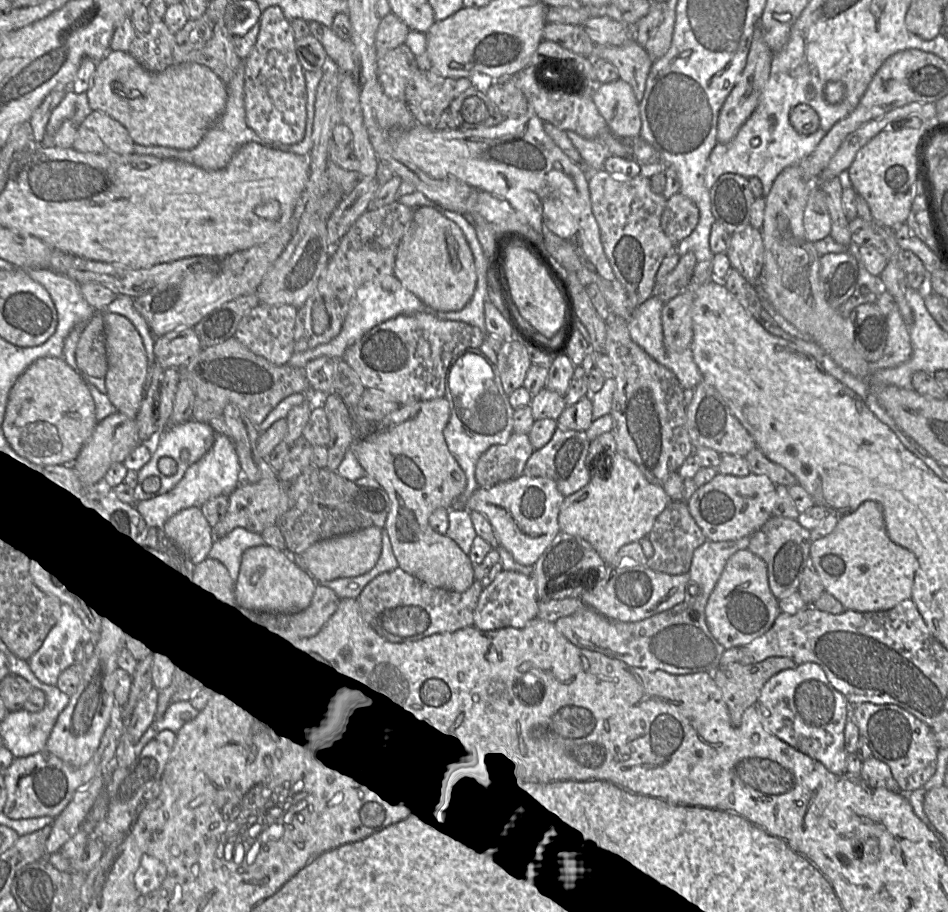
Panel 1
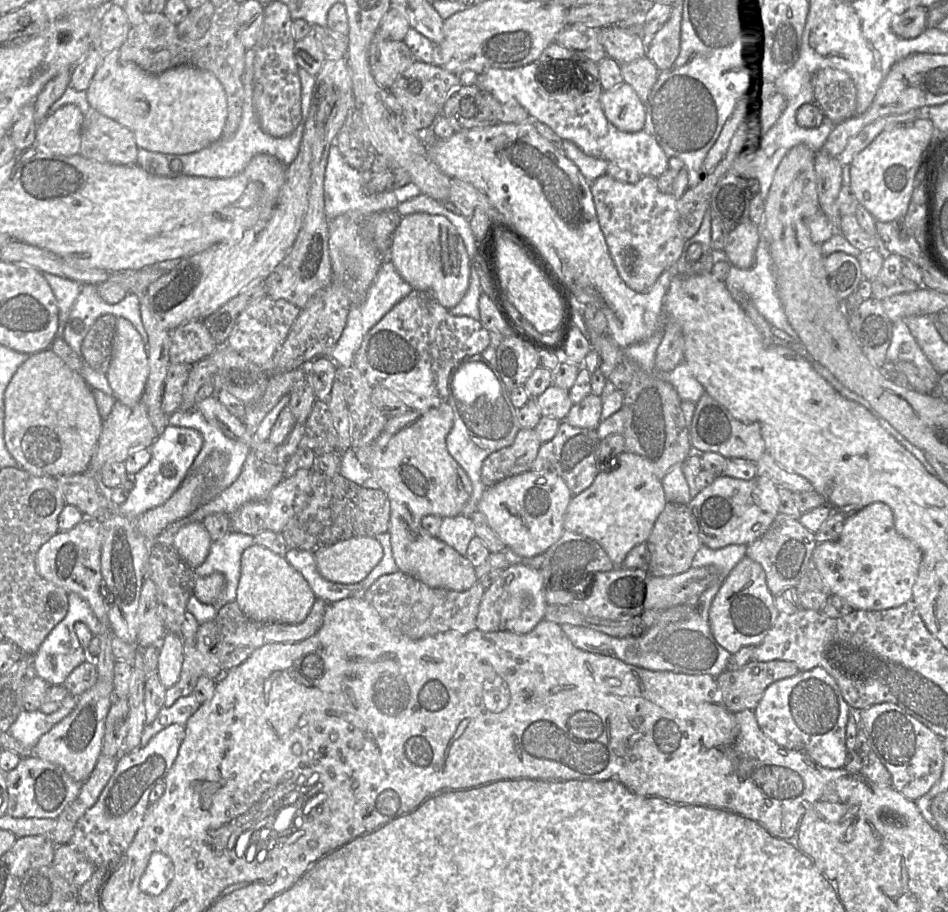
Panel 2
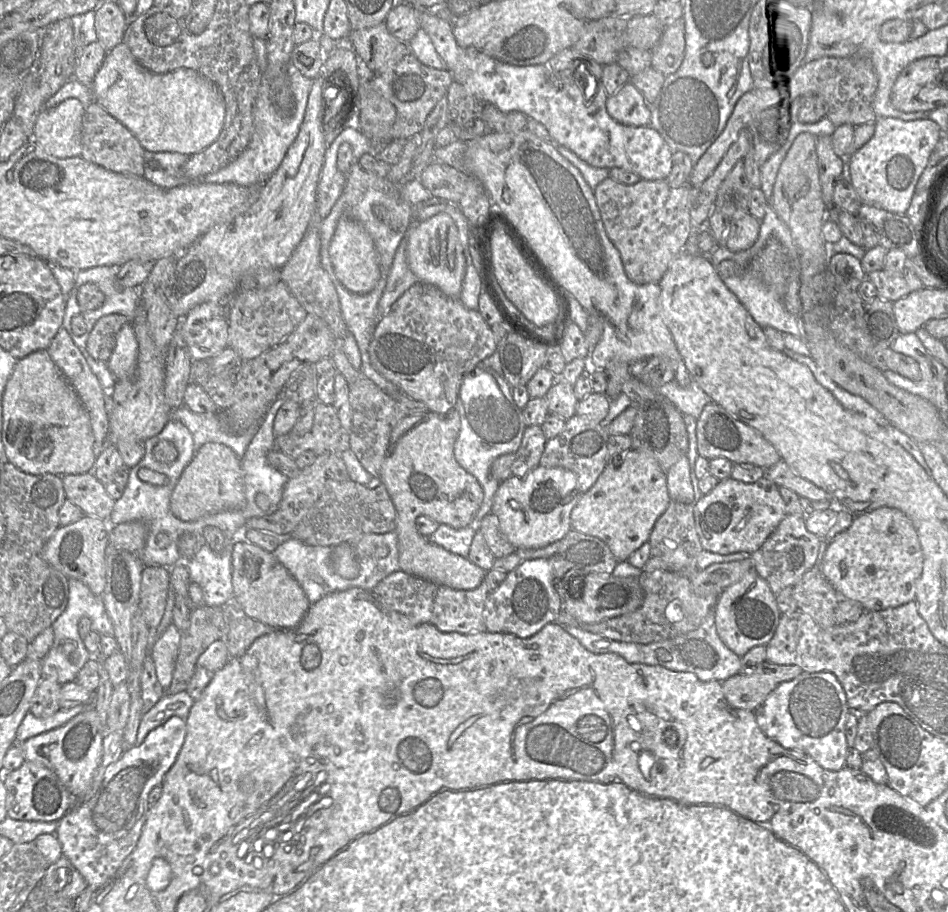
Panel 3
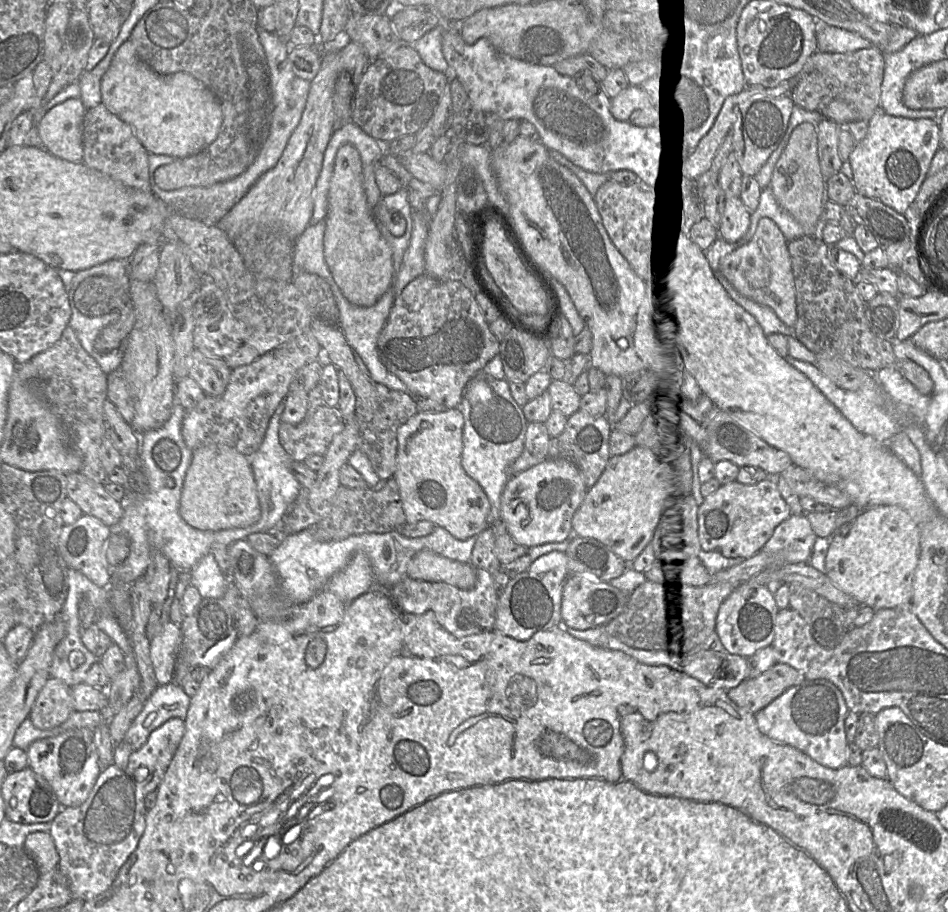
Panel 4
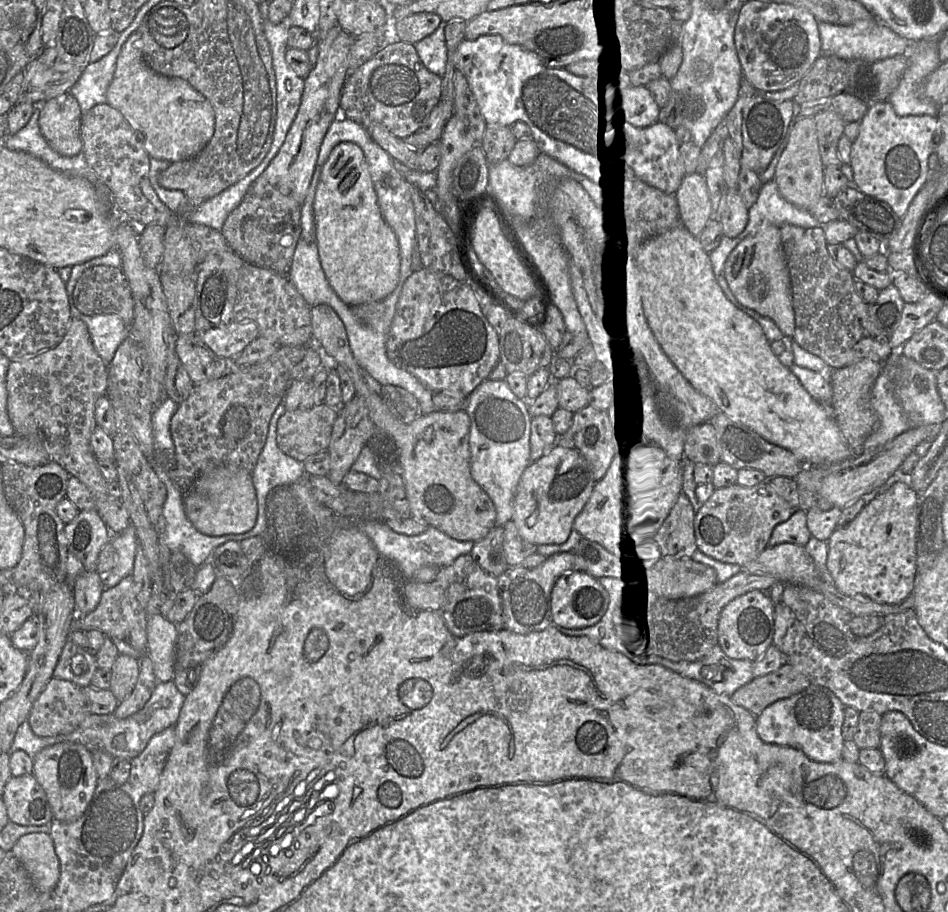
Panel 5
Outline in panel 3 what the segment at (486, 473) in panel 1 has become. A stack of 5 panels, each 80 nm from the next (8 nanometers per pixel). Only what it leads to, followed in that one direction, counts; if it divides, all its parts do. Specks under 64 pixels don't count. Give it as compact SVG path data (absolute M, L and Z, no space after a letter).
M527 426L518 450L497 457L490 467L490 475L499 482L526 475L539 465L546 442L541 426Z

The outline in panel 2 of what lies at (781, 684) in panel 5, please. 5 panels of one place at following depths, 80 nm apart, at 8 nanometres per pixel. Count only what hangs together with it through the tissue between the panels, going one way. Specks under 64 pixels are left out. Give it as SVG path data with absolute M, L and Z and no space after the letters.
M750 661L740 669L727 669L715 678L727 709L740 712L754 710L772 683L798 672L798 667L790 661Z

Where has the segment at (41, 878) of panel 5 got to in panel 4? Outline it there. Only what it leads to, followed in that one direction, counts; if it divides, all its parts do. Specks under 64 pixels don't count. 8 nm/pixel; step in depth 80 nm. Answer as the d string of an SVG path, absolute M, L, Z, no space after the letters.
M49 832L30 833L25 839L23 848L36 863L39 874L58 867L59 855Z

